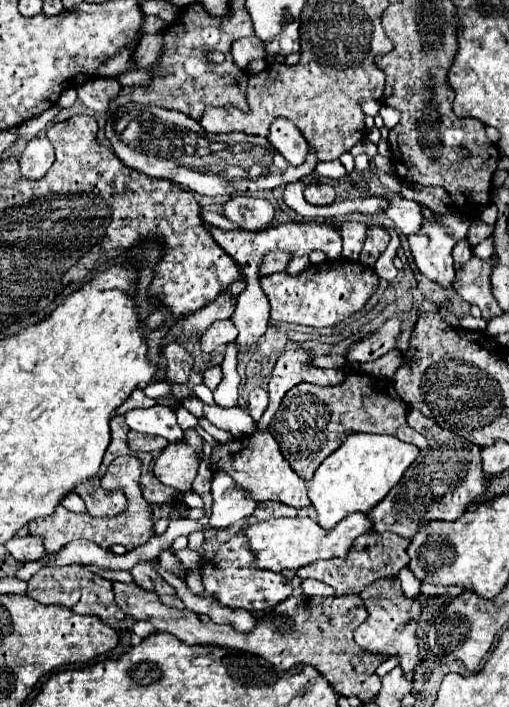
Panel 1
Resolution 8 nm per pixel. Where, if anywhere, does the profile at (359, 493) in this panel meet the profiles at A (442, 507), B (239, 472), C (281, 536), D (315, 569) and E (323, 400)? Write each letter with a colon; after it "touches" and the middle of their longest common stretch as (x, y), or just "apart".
A: touches (396, 483)
B: touches (307, 493)
C: touches (339, 522)
D: apart
E: touches (363, 432)

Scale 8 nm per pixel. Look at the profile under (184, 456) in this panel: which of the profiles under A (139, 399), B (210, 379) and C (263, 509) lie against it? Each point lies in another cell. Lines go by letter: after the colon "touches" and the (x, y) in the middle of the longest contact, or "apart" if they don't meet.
A: apart
B: apart
C: apart

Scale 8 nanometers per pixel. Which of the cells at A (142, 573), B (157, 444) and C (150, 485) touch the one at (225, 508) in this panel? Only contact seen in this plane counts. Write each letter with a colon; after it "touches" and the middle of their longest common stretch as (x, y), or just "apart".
A: apart
B: apart
C: apart

